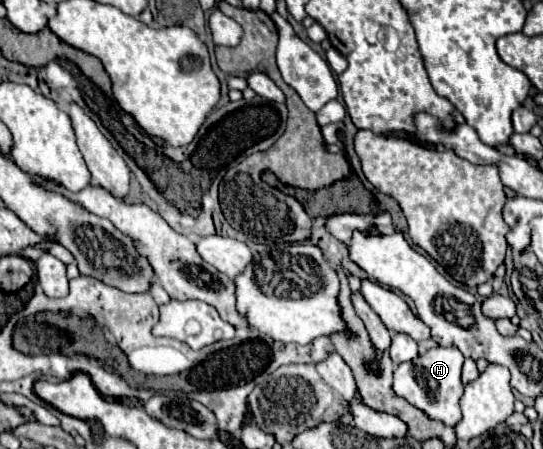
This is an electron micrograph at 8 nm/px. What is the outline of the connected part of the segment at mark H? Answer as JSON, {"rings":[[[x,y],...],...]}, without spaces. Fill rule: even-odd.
{"rings":[[[437,345],[425,353],[419,353],[415,359],[407,363],[399,363],[399,367],[393,371],[393,391],[397,397],[405,399],[419,411],[427,413],[431,419],[443,421],[445,425],[453,427],[461,419],[461,409],[459,409],[459,397],[463,391],[461,365],[463,365],[463,355],[457,347]],[[413,391],[417,391],[415,401],[413,401]],[[425,391],[429,393],[425,395]]]}

